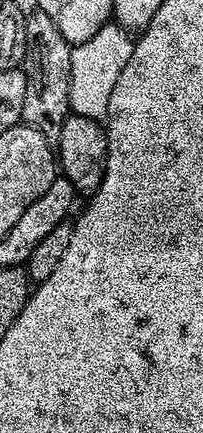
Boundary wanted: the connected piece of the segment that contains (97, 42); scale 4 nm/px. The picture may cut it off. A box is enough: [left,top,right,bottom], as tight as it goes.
[69,24,135,120]

